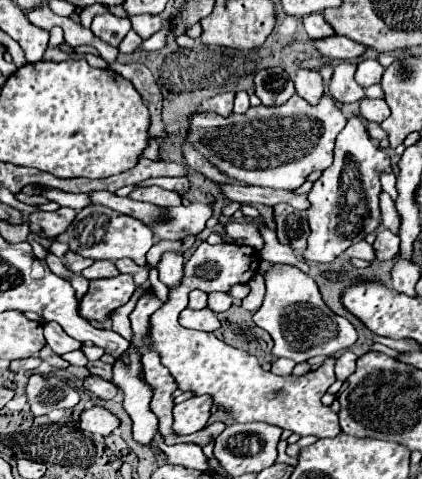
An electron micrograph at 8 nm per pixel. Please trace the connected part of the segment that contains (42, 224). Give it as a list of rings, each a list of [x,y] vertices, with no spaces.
[[[59,207],[53,213],[45,213],[45,211],[35,211],[29,215],[29,221],[39,227],[41,231],[45,231],[49,237],[57,237],[61,235],[71,221],[75,219],[75,211],[69,207]]]

